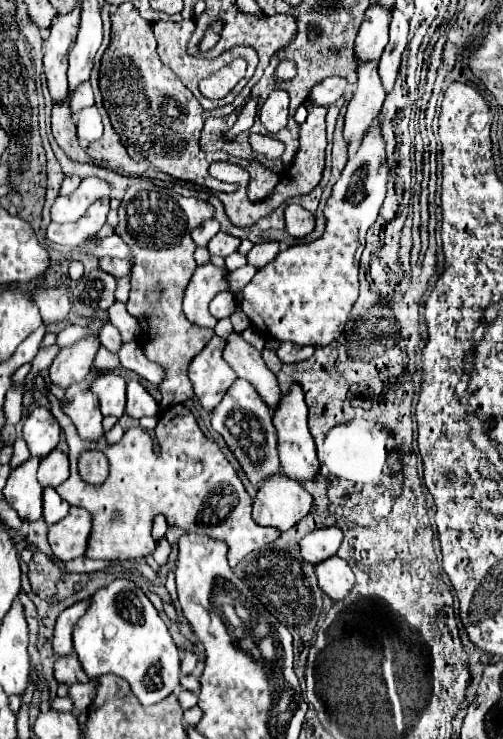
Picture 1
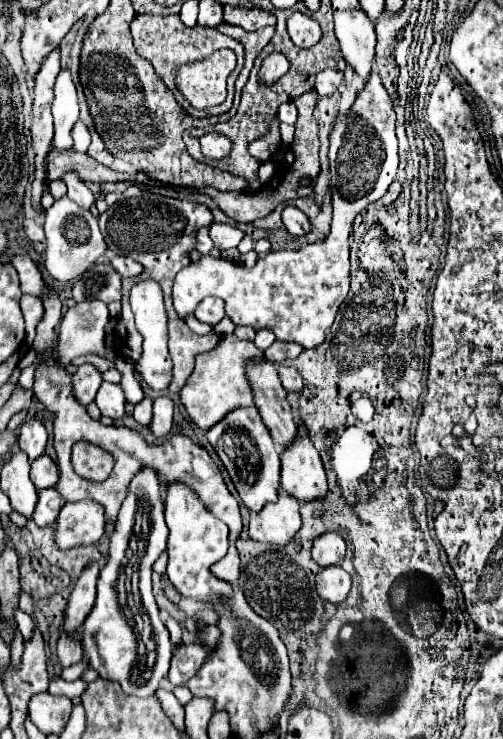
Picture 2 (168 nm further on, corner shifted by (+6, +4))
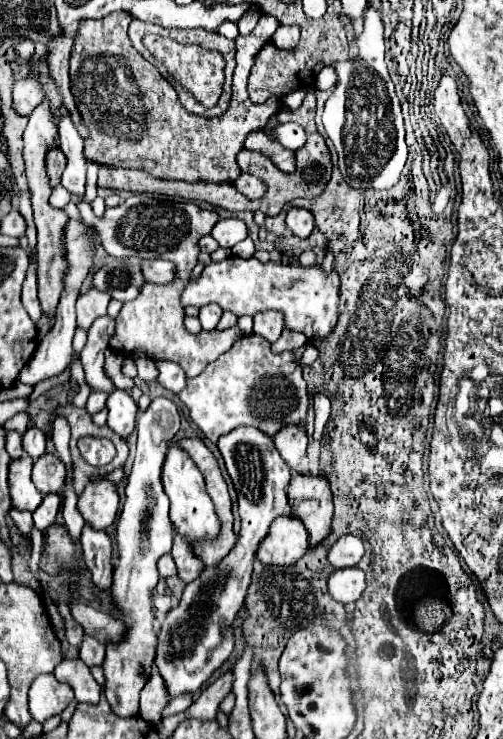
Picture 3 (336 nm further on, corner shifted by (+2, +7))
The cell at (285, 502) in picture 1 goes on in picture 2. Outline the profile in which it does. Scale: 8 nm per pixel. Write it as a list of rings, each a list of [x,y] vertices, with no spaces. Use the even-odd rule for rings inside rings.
[[[278,493],[278,501],[264,505],[262,511],[250,515],[250,537],[274,545],[286,545],[300,529],[300,501],[288,493]]]

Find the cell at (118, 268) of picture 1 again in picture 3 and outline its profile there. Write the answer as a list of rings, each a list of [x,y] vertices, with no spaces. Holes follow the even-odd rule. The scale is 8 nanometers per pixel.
[[[146,260],[142,264],[142,272],[144,272],[144,278],[154,284],[170,284],[176,274],[174,264],[166,260]]]

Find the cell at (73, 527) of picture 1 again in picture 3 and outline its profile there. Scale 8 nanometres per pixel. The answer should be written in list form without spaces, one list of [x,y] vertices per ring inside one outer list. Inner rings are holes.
[[[110,480],[92,482],[86,486],[84,494],[78,498],[78,508],[86,522],[96,530],[106,530],[114,524],[120,508],[120,496],[116,484]]]

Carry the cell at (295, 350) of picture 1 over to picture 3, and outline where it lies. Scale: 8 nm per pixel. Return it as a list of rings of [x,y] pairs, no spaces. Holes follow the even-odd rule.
[[[282,330],[282,336],[272,344],[272,350],[274,350],[274,354],[280,354],[280,352],[284,352],[284,350],[298,350],[298,348],[302,348],[306,344],[306,336],[304,334],[298,334],[298,332],[294,332],[294,330]]]

